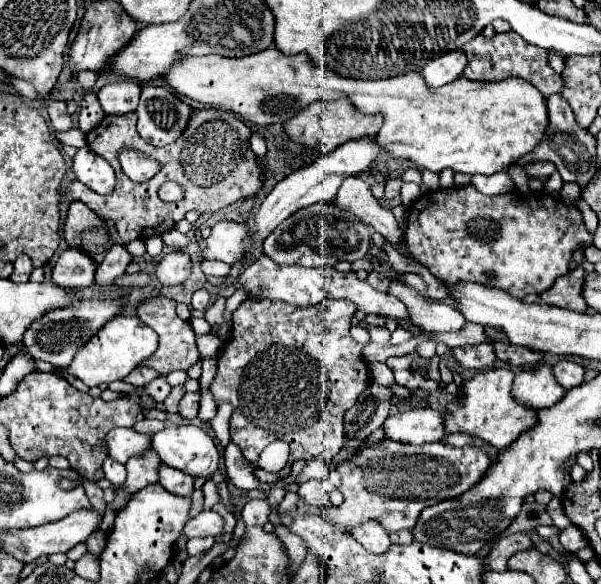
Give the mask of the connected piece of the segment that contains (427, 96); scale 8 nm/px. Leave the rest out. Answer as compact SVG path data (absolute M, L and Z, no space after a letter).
M268 48L264 52L258 52L258 54L252 54L252 56L244 56L244 58L224 58L224 56L196 56L196 58L180 58L178 62L174 62L172 70L168 72L166 76L166 82L182 96L190 98L190 100L196 100L200 104L208 104L208 106L220 106L220 108L226 108L226 110L232 110L236 114L240 114L244 120L256 124L256 126L268 126L268 124L276 124L276 122L286 122L290 120L298 110L300 106L306 108L308 104L316 102L316 100L338 100L338 98L348 98L352 102L352 106L356 110L360 110L362 114L382 114L384 116L384 124L380 128L380 132L376 134L376 144L386 150L392 158L396 160L410 160L416 168L420 170L430 170L430 172L442 172L444 168L452 168L454 172L464 172L464 174L494 174L494 172L500 172L500 170L506 170L512 162L516 162L516 158L524 156L528 150L532 150L532 146L536 146L536 142L540 142L540 138L544 136L544 130L546 130L546 124L548 124L548 112L546 112L546 100L540 98L540 92L530 84L530 82L520 82L516 78L508 78L508 82L468 82L468 78L458 78L450 84L444 84L440 88L428 88L426 82L424 82L424 76L420 72L412 72L412 74L402 74L402 76L396 76L396 78L386 78L386 80L354 80L354 78L344 78L328 68L322 68L322 66L316 66L308 54L294 54L294 56L288 56L288 54L282 54L278 48Z

